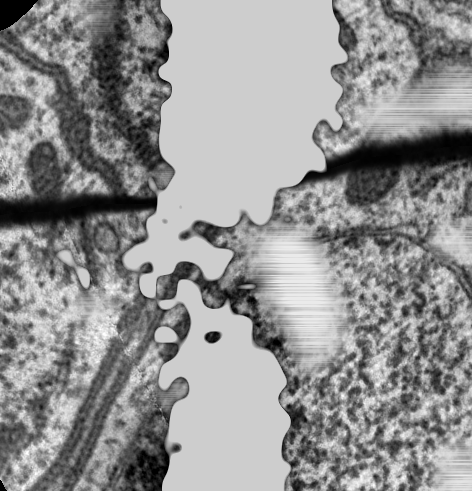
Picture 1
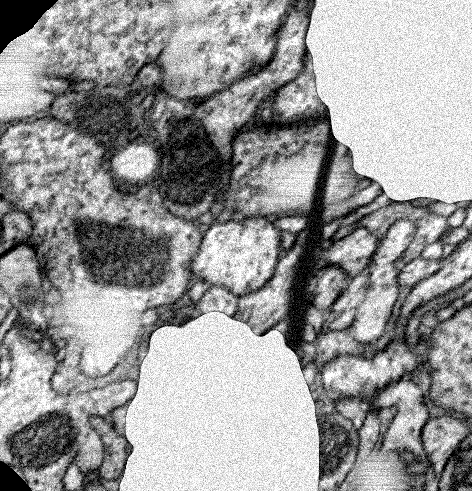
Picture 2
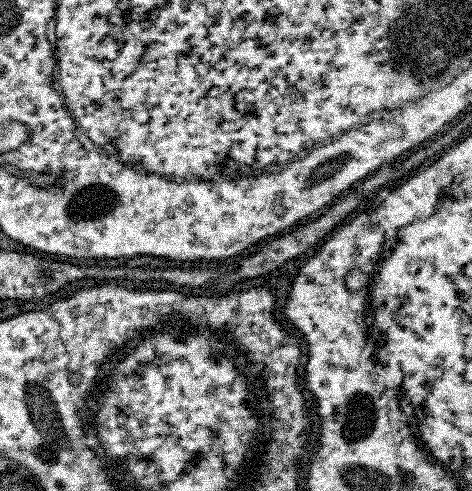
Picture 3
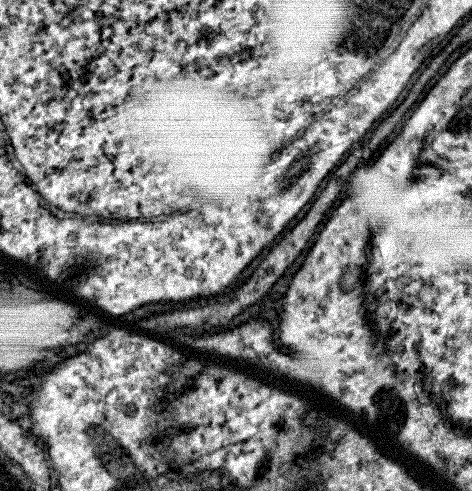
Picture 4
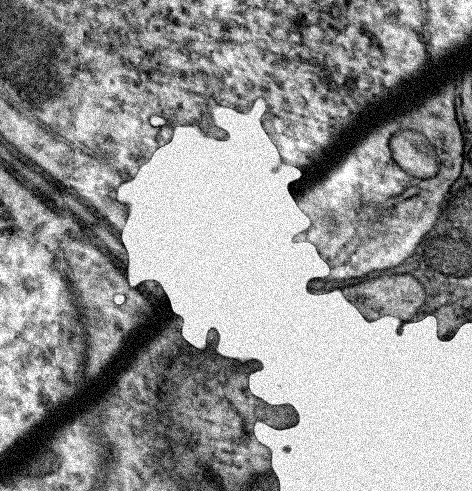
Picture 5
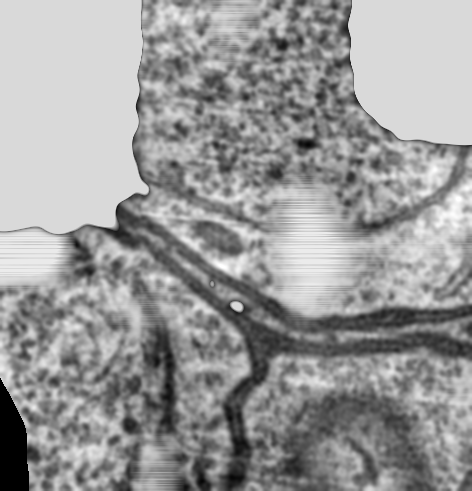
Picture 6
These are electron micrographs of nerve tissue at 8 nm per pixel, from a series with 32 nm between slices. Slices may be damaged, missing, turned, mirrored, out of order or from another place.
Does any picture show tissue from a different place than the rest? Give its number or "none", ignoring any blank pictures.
2

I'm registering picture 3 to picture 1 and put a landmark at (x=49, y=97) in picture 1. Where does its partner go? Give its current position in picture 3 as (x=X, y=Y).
(x=322, y=473)

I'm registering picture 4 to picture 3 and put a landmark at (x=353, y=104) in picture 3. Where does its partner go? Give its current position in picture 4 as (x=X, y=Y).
(x=307, y=97)

